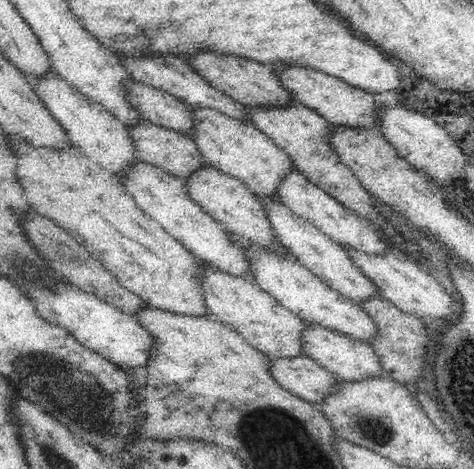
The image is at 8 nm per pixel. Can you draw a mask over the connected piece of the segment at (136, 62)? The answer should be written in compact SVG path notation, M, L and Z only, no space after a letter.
M161 55L161 57L155 56L131 56L131 57L119 57L120 62L123 63L125 70L129 72L129 76L136 82L144 83L154 88L165 90L165 92L178 97L181 102L188 104L189 106L201 106L202 108L211 108L218 112L224 113L226 116L233 119L250 122L248 119L248 113L246 113L246 106L238 101L235 101L232 97L221 93L217 88L208 84L183 58L173 55Z

